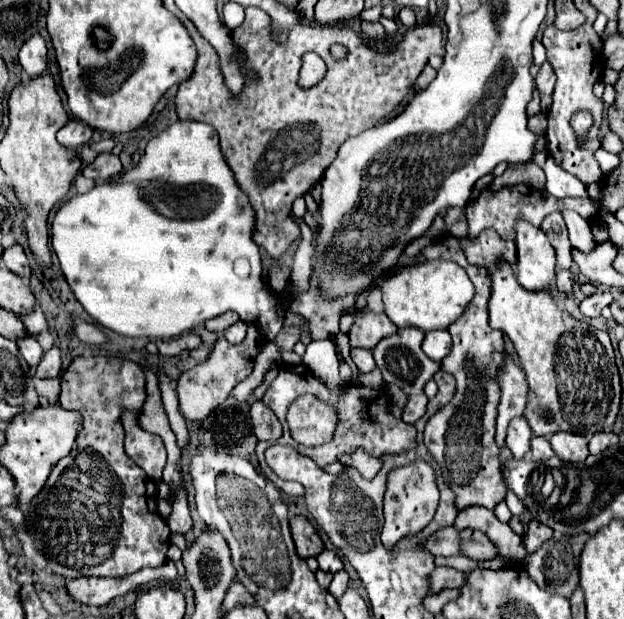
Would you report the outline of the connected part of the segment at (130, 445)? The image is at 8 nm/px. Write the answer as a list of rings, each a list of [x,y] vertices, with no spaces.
[[[131,410],[123,412],[123,428],[125,428],[125,452],[127,456],[145,470],[145,474],[153,480],[161,480],[161,470],[167,462],[167,450],[161,436],[151,434],[139,424],[141,414]]]

